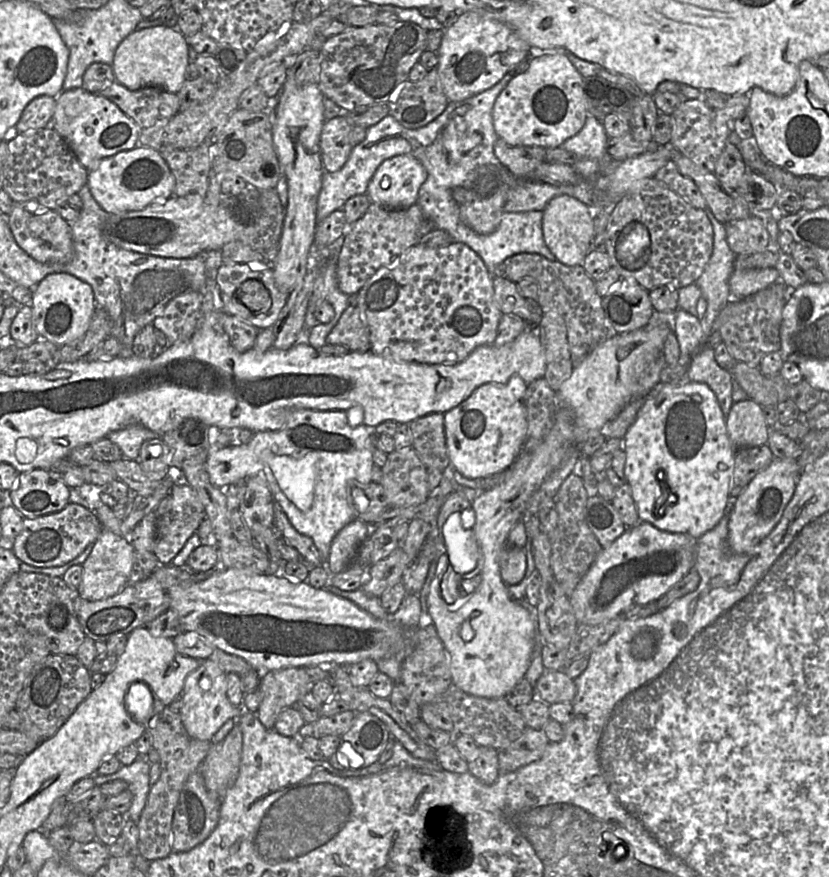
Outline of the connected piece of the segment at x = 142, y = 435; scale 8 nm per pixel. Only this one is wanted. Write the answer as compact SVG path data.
M133 424L113 431L107 437L120 448L123 458L129 460L138 460L141 446L145 441L162 438L141 424Z

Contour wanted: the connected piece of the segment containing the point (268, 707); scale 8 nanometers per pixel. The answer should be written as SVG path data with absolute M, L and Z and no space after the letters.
M286 668L261 675L262 701L256 712L259 721L273 729L279 714L311 691L312 680L304 668Z

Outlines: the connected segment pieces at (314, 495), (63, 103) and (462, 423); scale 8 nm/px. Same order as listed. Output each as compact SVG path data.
M296 409L289 413L286 425L280 430L259 431L253 434L252 440L248 444L241 444L238 446L228 446L208 454L204 462L206 470L209 474L210 481L215 487L222 487L223 485L230 485L240 478L250 478L256 476L258 473L265 475L268 486L273 495L274 501L281 507L287 515L293 527L301 534L310 537L317 547L322 560L327 560L331 544L338 532L347 524L355 519L355 513L348 503L348 483L349 481L357 481L361 484L369 484L372 482L372 437L380 435L375 433L375 427L368 425L352 425L349 424L344 412L341 411L318 411L311 409Z
M83 87L61 90L54 98L56 106L52 117L52 127L65 140L70 150L88 171L96 169L104 158L137 147L142 129L109 99L98 93L89 92Z
M513 374L505 383L486 383L458 406L444 413L444 430L450 466L470 479L485 478L510 468L525 448L527 418L525 394L528 384Z

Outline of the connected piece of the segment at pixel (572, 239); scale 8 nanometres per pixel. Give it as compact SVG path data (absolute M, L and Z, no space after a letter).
M570 195L552 198L543 209L542 230L545 244L556 260L568 265L582 265L588 251L592 249L594 238L593 217L591 209Z

